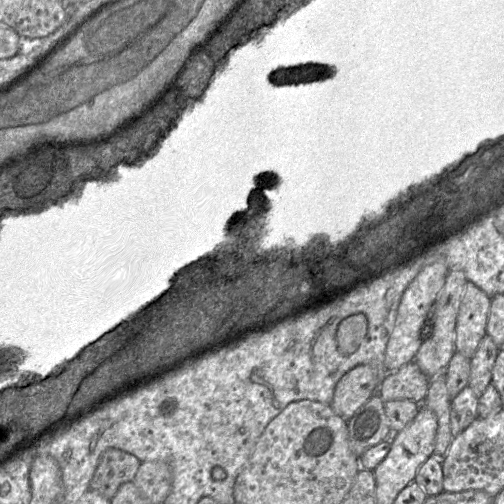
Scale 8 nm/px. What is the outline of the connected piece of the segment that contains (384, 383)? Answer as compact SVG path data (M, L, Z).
M415 361L393 372L387 372L380 383L378 394L384 402L411 400L422 403L427 395L431 379L423 373Z

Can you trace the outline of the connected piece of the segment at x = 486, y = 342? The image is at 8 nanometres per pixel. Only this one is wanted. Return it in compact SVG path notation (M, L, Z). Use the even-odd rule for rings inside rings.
M486 334L476 352L470 359L470 377L468 386L480 397L492 381L492 369L500 348Z

